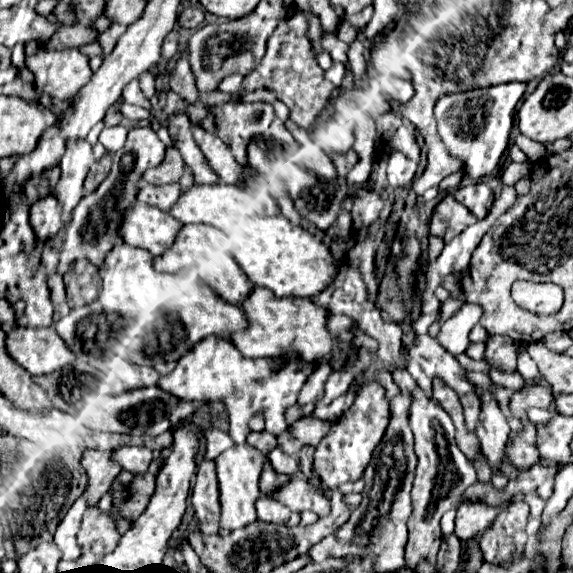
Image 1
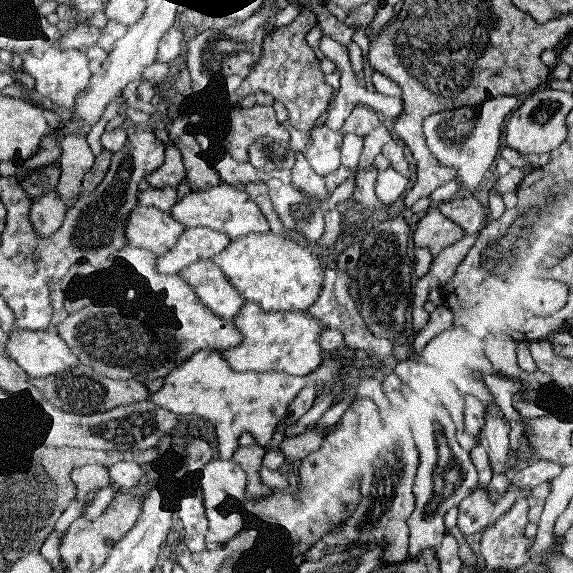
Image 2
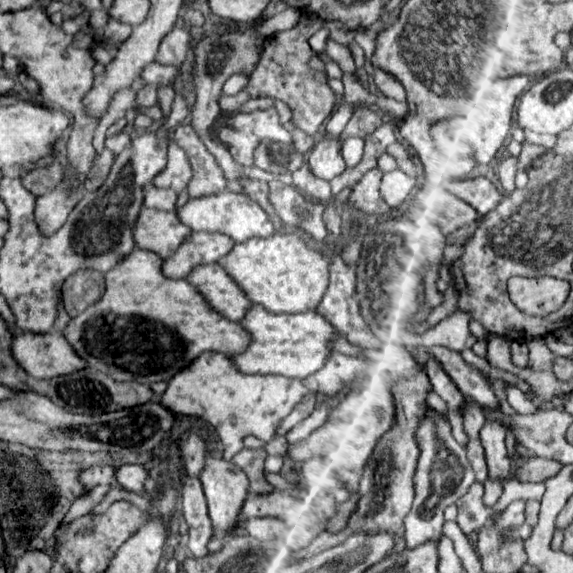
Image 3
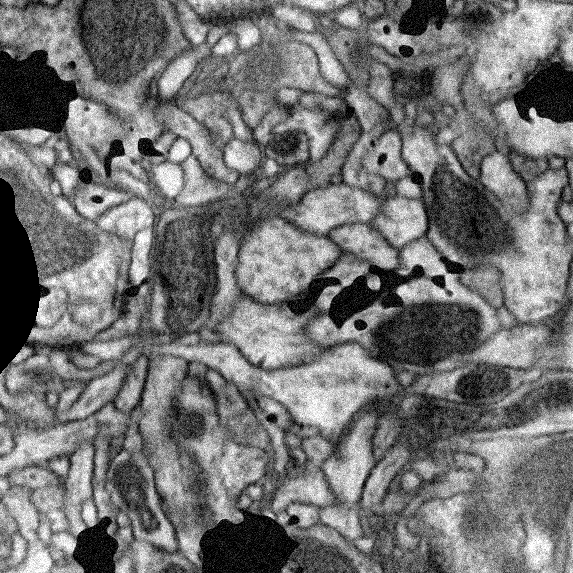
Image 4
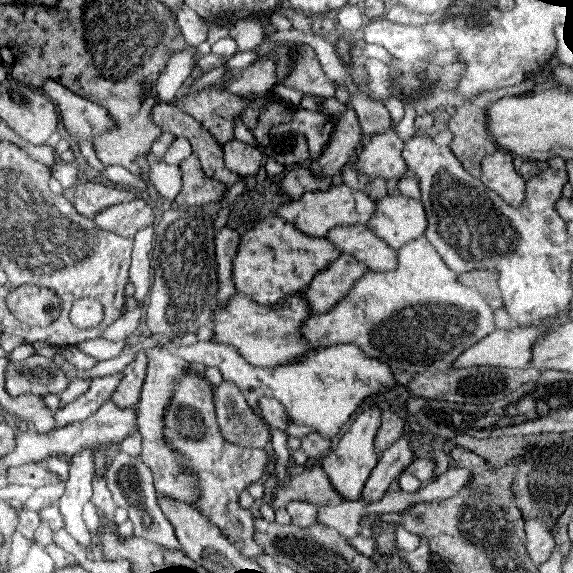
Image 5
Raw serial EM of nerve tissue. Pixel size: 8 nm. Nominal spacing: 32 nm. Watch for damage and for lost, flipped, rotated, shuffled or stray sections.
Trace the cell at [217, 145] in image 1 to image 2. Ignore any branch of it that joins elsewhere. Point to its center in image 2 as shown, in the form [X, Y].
[229, 171]

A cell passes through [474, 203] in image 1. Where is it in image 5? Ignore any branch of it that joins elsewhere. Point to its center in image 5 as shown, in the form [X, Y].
[90, 198]

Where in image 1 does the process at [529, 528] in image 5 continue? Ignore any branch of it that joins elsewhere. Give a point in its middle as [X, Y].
[35, 569]

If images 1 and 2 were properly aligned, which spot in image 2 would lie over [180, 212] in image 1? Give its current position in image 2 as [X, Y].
[179, 213]

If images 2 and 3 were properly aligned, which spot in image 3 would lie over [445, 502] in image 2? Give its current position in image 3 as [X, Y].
[442, 500]

